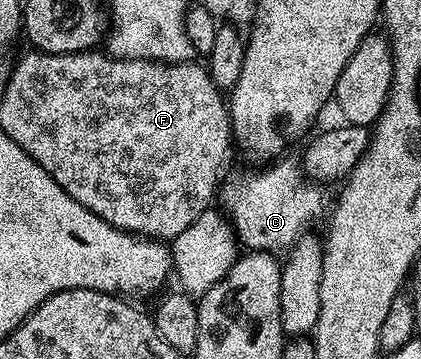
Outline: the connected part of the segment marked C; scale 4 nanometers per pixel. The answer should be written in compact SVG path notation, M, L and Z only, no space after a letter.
M274 160L266 164L269 165L266 169L261 169L258 173L249 173L246 177L240 177L237 173L229 177L228 174L220 182L220 208L237 233L238 242L246 250L274 255L284 254L297 244L300 237L310 232L309 224L316 217L326 216L327 205L325 209L325 201L321 198L322 186L309 180L301 172L301 166L296 160L285 160Z

